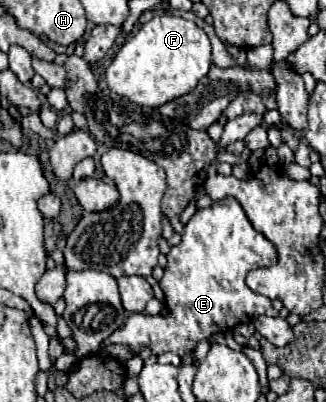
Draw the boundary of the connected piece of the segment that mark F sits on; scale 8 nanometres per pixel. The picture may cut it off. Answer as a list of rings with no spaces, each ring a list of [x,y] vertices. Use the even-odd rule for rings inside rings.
[[[154,16],[150,22],[126,38],[112,64],[106,68],[108,88],[146,108],[160,108],[196,88],[212,64],[210,40],[194,22],[176,16]]]

